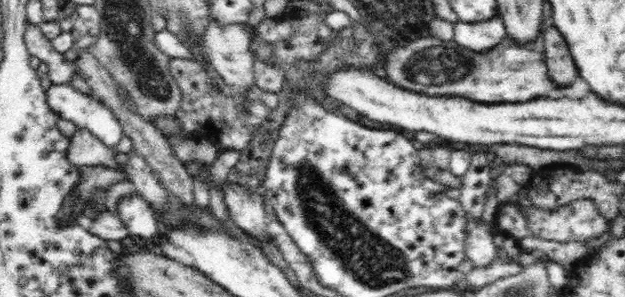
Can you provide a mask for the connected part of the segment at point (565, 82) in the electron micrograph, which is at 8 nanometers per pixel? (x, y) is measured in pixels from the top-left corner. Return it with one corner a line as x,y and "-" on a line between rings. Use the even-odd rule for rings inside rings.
550,24
542,33
542,39
545,44
547,75
560,89
570,86
576,80
578,71
564,37
555,26

